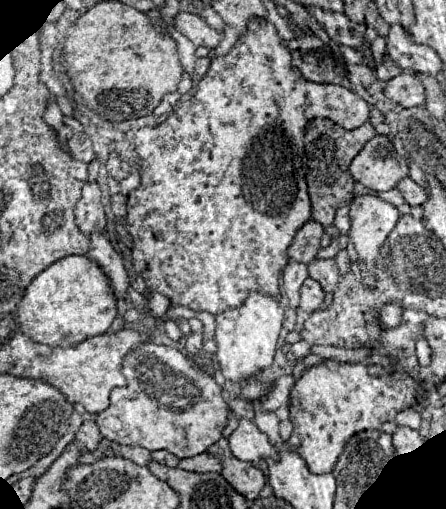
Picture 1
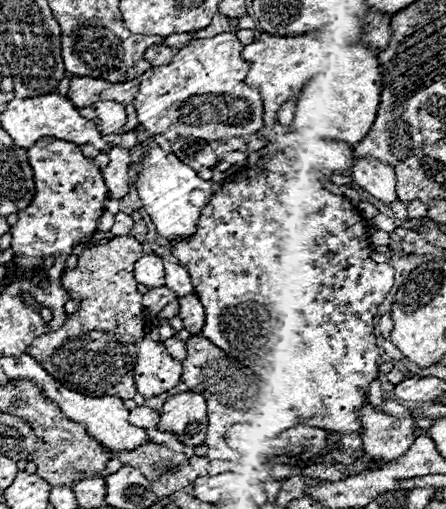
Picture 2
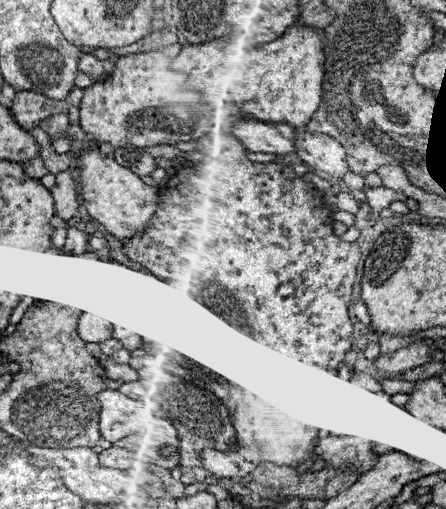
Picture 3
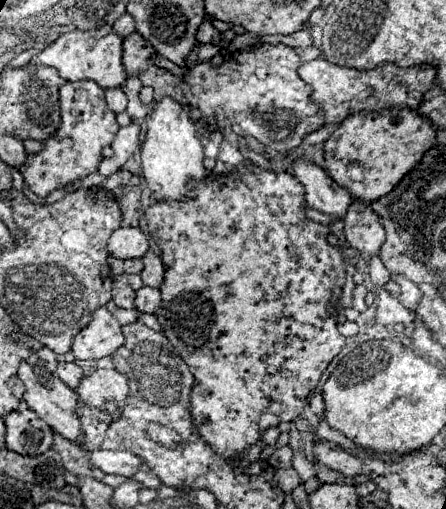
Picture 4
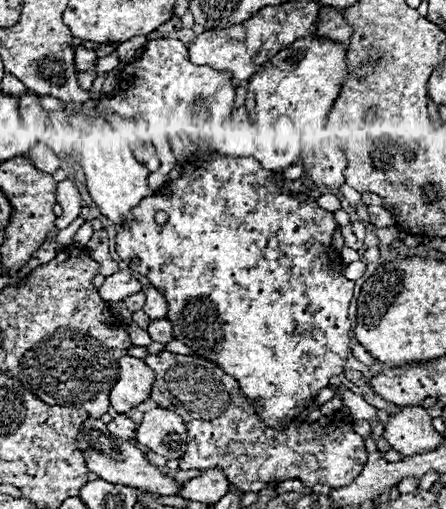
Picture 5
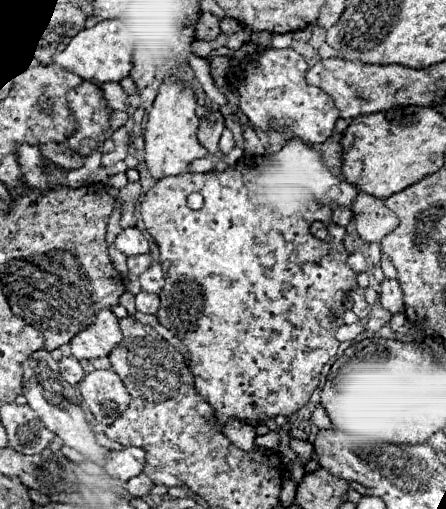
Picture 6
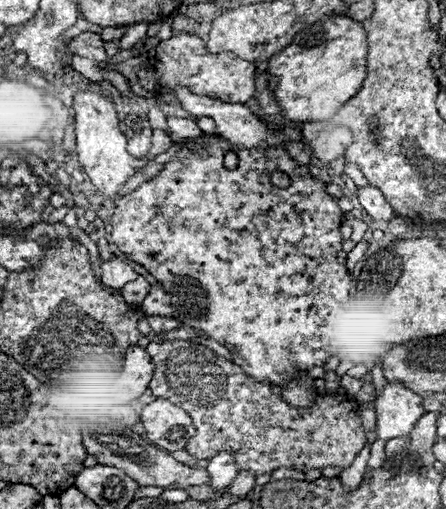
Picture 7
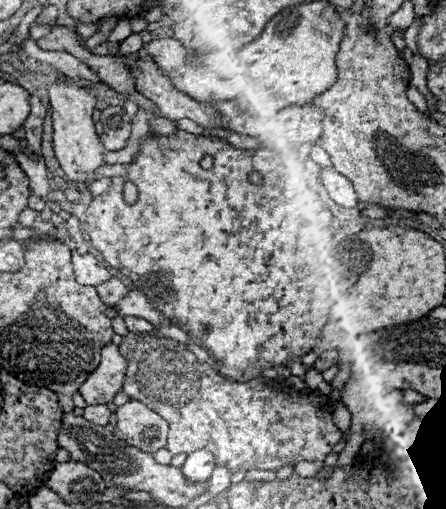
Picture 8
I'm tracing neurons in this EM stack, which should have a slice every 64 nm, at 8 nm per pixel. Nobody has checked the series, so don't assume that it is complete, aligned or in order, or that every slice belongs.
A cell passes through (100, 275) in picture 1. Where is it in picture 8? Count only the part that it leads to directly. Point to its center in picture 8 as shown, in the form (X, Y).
(294, 61)

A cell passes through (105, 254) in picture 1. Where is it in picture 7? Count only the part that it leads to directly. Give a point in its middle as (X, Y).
(234, 122)

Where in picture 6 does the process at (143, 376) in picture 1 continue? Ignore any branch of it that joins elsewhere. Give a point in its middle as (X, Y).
(275, 87)

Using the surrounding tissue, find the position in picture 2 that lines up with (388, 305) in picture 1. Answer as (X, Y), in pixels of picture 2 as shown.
(87, 314)

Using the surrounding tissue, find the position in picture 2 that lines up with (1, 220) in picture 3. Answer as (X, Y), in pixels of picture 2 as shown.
(50, 192)

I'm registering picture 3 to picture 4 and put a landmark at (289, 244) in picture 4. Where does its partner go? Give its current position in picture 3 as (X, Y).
(259, 194)

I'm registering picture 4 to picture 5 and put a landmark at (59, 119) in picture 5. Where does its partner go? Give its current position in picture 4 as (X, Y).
(157, 71)

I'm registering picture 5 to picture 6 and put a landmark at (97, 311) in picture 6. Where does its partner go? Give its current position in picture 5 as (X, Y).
(120, 362)

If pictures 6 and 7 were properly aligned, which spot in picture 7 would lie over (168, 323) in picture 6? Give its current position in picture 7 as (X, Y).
(189, 329)

